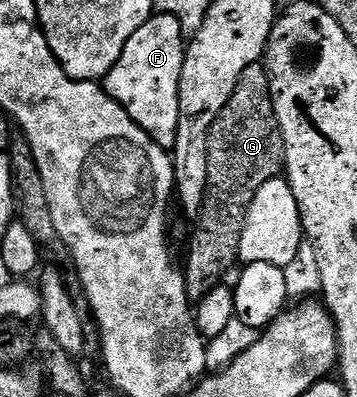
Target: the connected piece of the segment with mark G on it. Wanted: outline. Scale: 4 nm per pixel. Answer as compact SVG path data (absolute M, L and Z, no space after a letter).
M257 63L246 67L234 87L234 93L222 107L222 111L214 119L212 130L208 133L208 197L218 201L218 207L210 211L210 221L214 225L226 225L233 231L206 231L200 225L192 233L192 242L188 245L188 266L182 269L186 285L187 297L192 303L199 303L208 292L225 280L224 276L232 269L232 264L237 264L239 241L242 239L244 221L247 219L248 208L251 201L258 194L258 189L267 180L281 176L284 169L284 134L280 132L280 118L276 115L276 106L272 96L272 83L267 68Z

